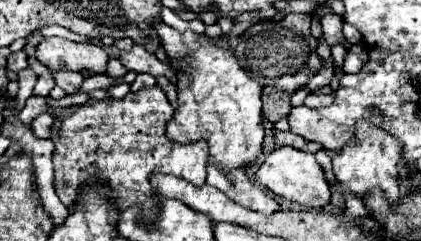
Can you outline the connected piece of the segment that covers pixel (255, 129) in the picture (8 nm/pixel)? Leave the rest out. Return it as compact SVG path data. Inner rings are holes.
M161 20L153 22L153 28L161 40L161 46L165 48L169 56L169 64L177 72L177 108L173 118L167 122L167 136L173 142L179 144L191 144L201 138L207 138L209 154L223 170L233 170L239 166L245 166L249 162L255 162L261 154L263 144L263 112L261 112L261 84L255 82L241 66L239 58L235 56L233 48L219 46L221 38L209 38L207 34L195 34L191 30L179 32L171 26L167 26ZM187 60L189 66L181 66L181 62Z

